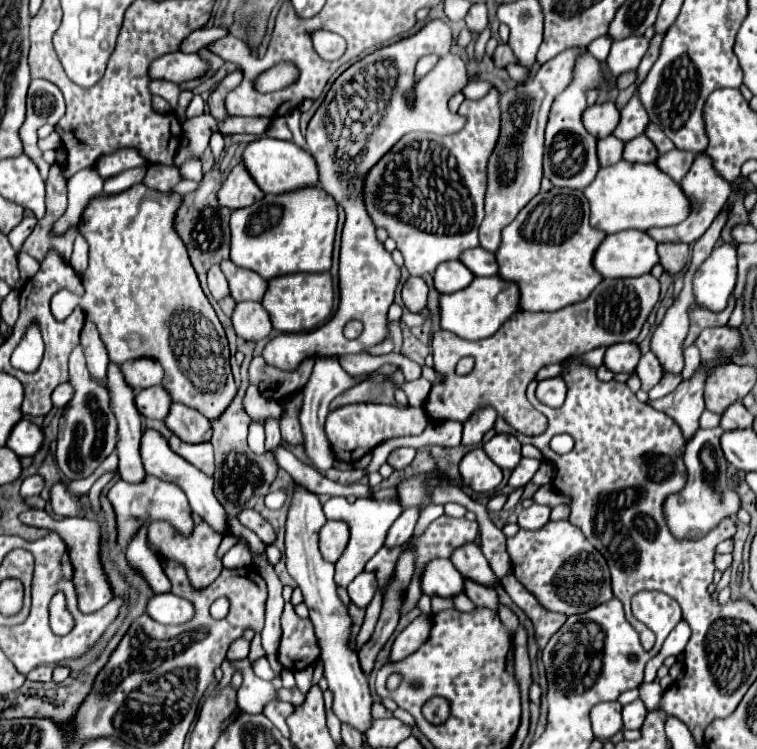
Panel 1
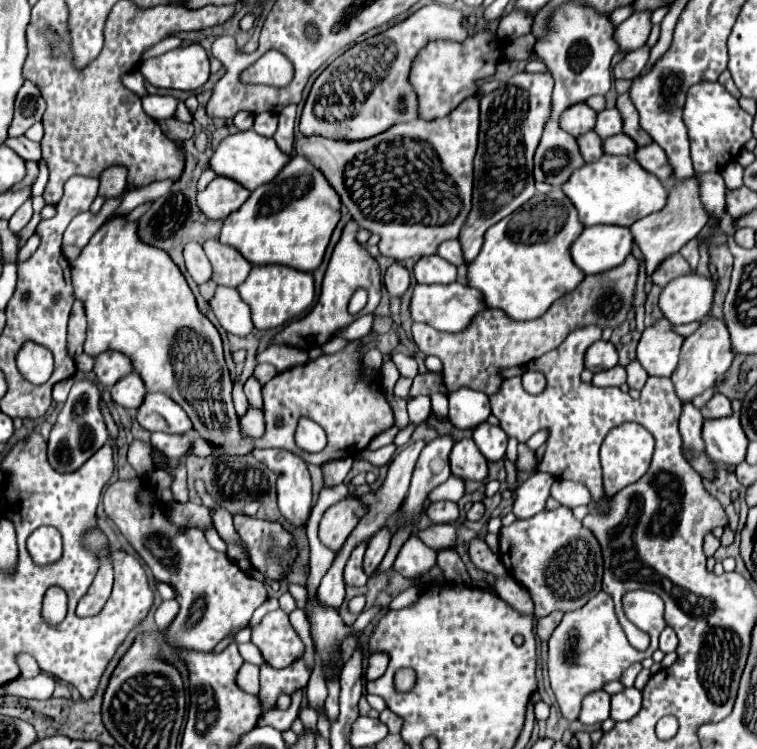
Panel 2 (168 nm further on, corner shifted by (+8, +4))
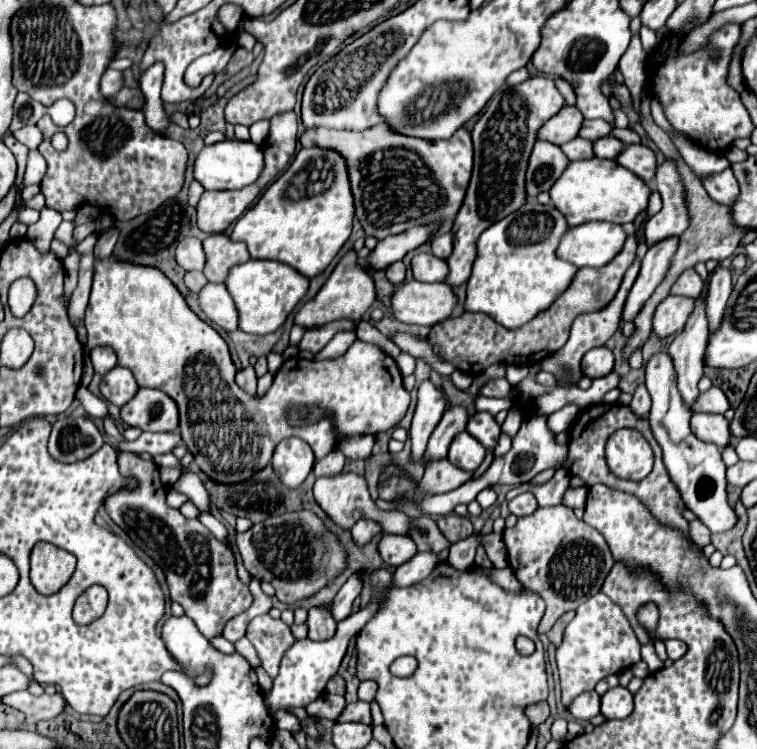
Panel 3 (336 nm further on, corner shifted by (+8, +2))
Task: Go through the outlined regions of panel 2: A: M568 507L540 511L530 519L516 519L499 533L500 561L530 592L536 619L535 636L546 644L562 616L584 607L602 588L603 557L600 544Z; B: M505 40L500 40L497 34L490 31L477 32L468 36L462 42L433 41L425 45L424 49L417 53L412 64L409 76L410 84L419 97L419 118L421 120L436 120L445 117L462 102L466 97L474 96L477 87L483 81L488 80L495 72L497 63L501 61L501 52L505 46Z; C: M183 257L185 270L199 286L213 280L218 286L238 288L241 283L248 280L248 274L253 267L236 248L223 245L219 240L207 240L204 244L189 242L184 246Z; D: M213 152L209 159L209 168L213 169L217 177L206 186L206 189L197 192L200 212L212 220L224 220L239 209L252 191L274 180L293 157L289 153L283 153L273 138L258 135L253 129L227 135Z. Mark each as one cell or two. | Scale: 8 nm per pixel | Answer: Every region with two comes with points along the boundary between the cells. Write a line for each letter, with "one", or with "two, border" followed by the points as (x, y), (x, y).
A: two, border (565, 613), (562, 610), (553, 610), (547, 615), (536, 619)
B: one
C: two, border (203, 244), (203, 250), (212, 269), (212, 279)
D: two, border (217, 176), (228, 176), (242, 184), (250, 192)

